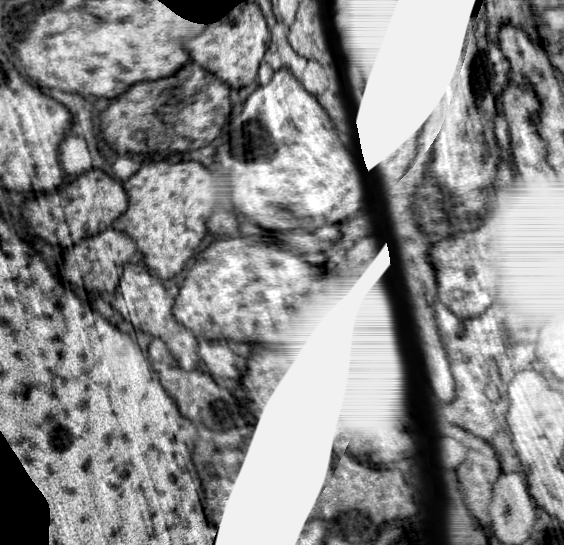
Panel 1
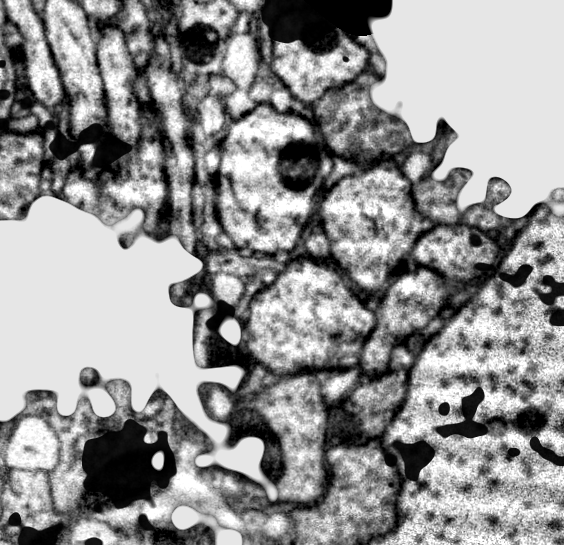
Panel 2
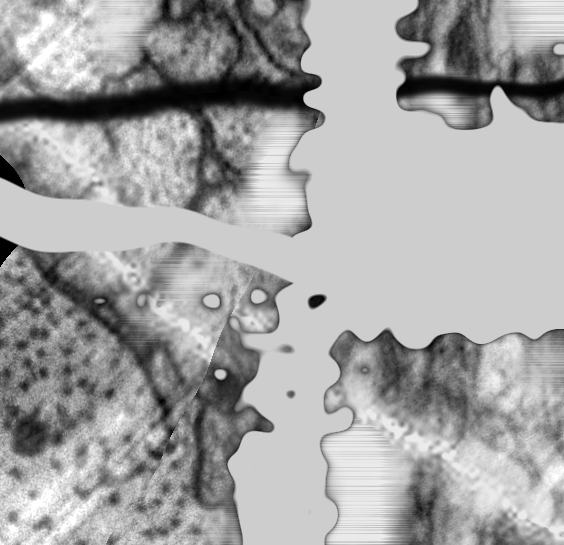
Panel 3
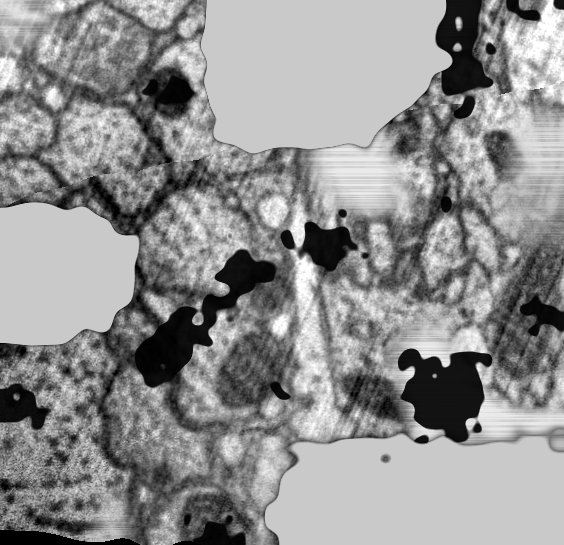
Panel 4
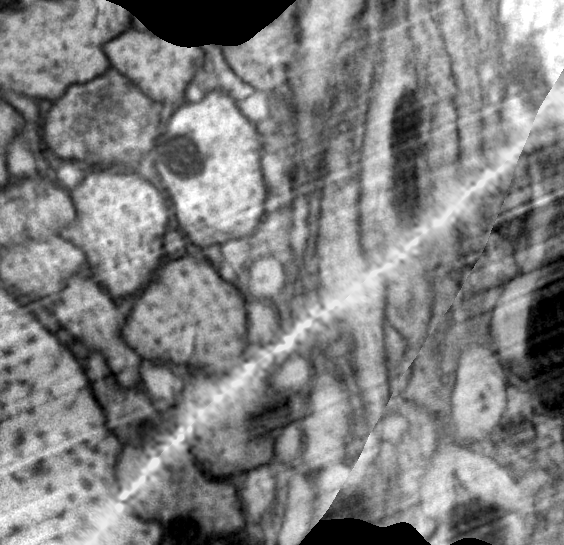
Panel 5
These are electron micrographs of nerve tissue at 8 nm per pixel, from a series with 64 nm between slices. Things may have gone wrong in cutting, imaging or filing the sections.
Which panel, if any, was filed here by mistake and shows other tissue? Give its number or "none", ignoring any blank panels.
none

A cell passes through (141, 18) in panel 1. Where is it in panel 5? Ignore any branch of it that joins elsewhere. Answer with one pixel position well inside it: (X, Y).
(35, 45)

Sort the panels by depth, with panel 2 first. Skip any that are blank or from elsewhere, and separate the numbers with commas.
2, 4, 1, 5, 3

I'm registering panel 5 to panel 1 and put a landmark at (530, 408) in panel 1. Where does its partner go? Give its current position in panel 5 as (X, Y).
(473, 390)

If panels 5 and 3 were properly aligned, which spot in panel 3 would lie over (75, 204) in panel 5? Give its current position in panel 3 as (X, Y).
(110, 132)

